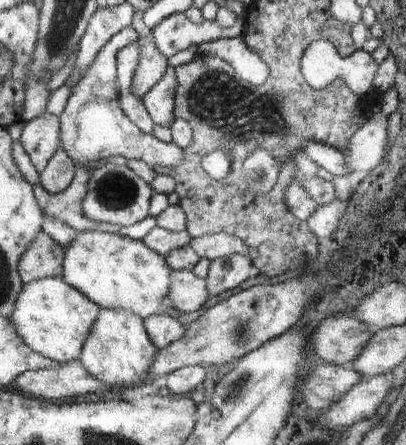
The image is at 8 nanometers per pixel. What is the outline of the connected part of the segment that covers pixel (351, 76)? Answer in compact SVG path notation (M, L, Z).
M317 40L311 42L303 50L299 60L299 69L301 77L311 89L322 90L334 81L334 79L340 79L358 100L367 102L367 100L375 96L372 83L377 67L372 62L369 53L356 50L348 58L340 58L330 43Z

